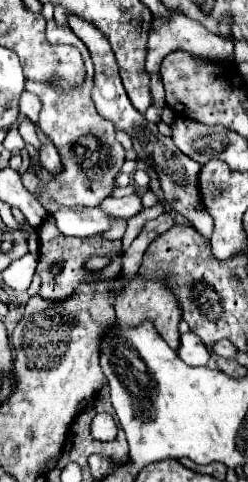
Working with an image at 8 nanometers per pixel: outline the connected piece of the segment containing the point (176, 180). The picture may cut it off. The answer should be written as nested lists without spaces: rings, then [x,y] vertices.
[[[69,17],[69,27],[73,29],[73,33],[87,45],[93,65],[95,65],[95,87],[93,87],[93,103],[99,111],[101,117],[109,119],[119,131],[125,131],[133,137],[133,151],[137,153],[139,161],[143,161],[145,165],[149,165],[151,169],[155,169],[155,173],[159,173],[159,181],[161,181],[161,189],[165,195],[165,201],[177,211],[181,213],[197,231],[201,237],[211,239],[213,235],[213,217],[205,211],[205,207],[201,207],[201,193],[197,187],[197,173],[201,173],[201,165],[195,163],[193,159],[189,159],[187,155],[181,155],[181,151],[173,145],[171,137],[165,137],[157,131],[157,125],[153,121],[147,121],[143,113],[139,113],[131,103],[129,97],[123,89],[121,77],[119,77],[119,69],[117,69],[117,61],[115,55],[111,51],[111,45],[107,41],[107,37],[91,23],[87,23],[85,19],[79,17]]]

